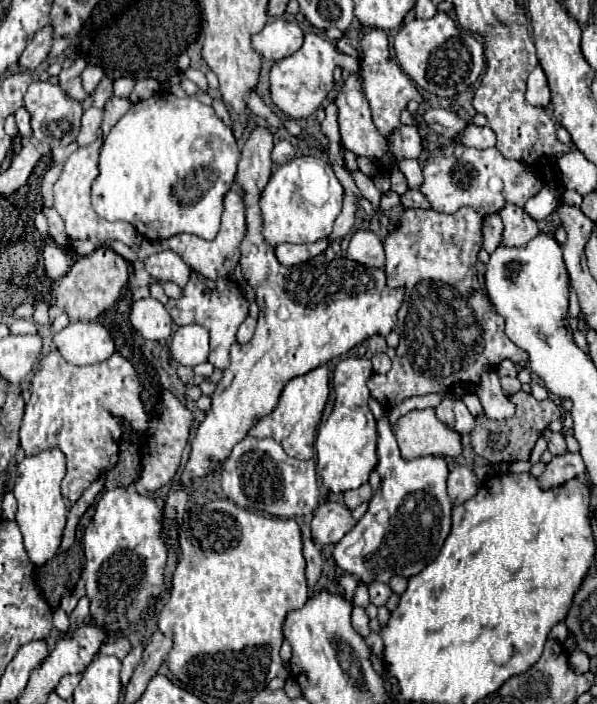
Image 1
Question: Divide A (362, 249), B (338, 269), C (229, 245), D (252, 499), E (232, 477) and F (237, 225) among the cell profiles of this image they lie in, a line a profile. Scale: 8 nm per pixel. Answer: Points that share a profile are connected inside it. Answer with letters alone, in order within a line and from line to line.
A
B
C F
D E

